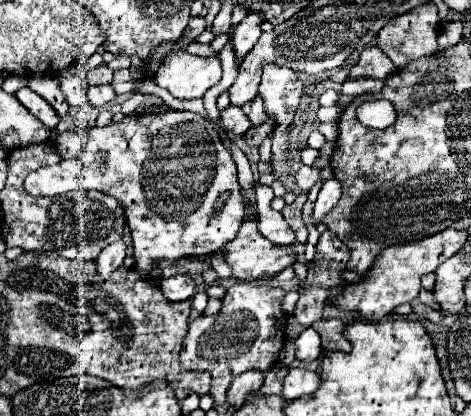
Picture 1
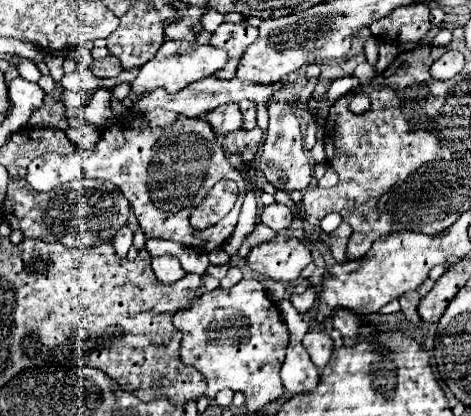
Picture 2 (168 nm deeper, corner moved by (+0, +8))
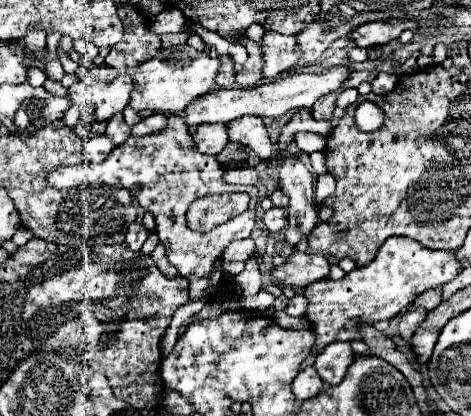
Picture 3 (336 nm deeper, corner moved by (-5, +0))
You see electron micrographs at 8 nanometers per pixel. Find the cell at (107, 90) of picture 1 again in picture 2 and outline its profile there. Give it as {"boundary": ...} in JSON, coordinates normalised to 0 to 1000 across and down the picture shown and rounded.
{"boundary":[[[231,212],[202,216],[189,250],[176,260],[176,284],[189,298],[206,298],[210,308],[219,308],[219,298],[227,298],[240,284],[231,240],[236,240],[236,216]]]}

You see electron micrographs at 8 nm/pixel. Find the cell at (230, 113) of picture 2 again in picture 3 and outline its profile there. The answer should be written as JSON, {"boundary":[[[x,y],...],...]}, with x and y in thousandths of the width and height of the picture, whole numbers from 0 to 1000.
{"boundary":[[[420,298],[416,308],[403,308],[403,322],[429,370],[459,375],[484,346],[480,298]]]}

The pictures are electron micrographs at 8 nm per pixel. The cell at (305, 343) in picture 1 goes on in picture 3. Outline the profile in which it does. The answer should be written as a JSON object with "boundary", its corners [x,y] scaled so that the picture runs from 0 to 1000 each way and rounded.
{"boundary":[[[709,822],[709,827],[696,827],[675,856],[671,856],[671,889],[679,899],[679,909],[709,928],[709,923],[722,923],[735,889],[743,885],[743,875],[752,870],[752,846],[743,837],[739,822]]]}

